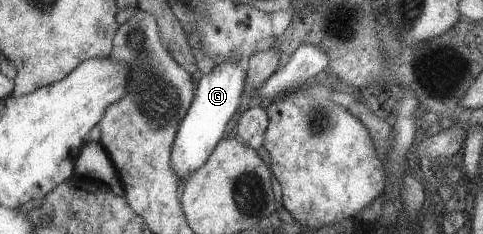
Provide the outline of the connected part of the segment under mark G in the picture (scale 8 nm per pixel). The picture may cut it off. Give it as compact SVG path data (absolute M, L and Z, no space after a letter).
M239 61L215 63L206 74L198 75L197 96L181 120L173 140L170 164L178 180L192 175L209 158L218 140L225 137L224 128L230 117L238 110L245 89L246 71Z

